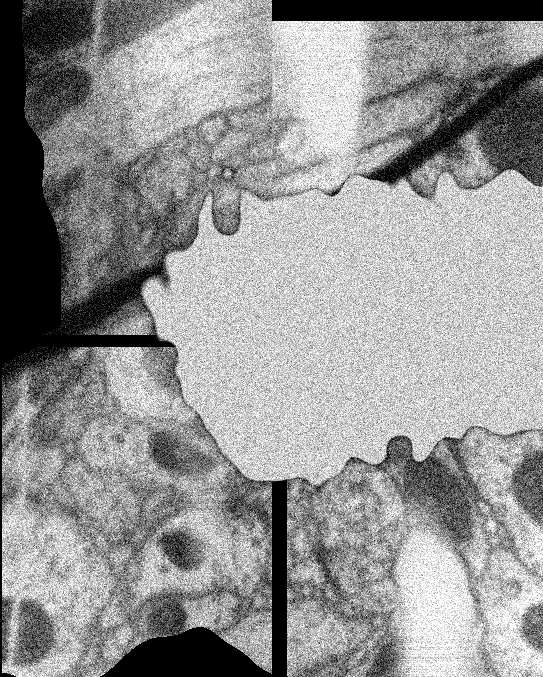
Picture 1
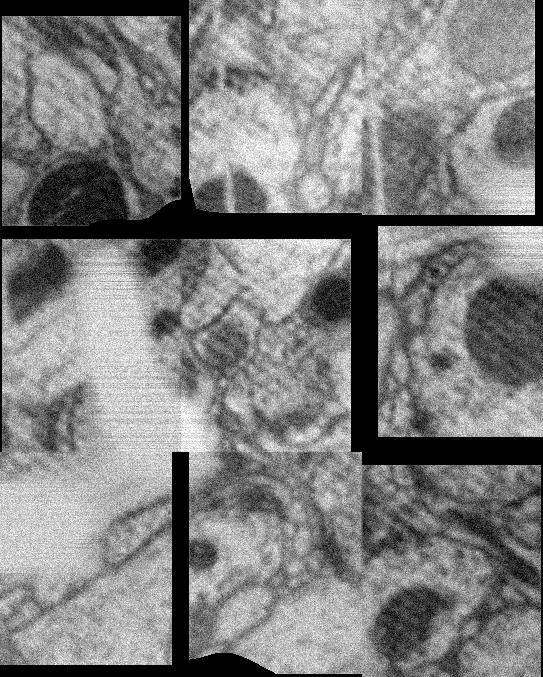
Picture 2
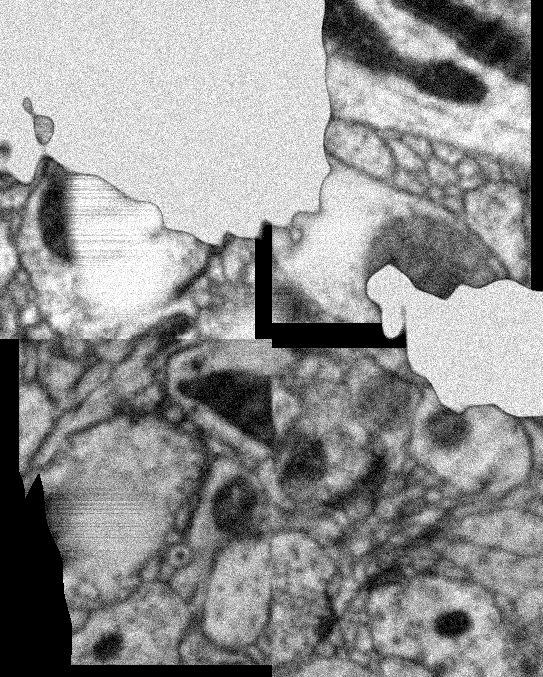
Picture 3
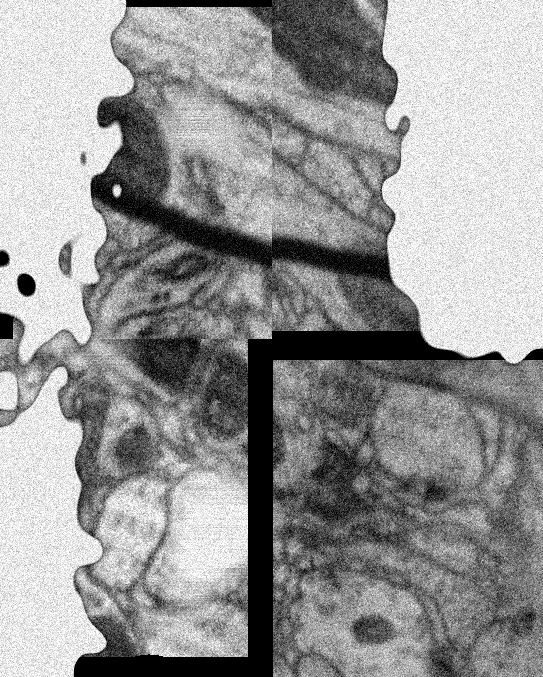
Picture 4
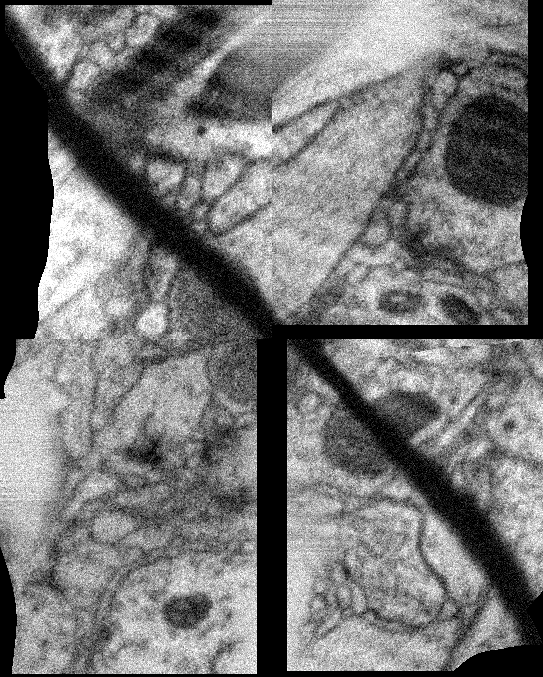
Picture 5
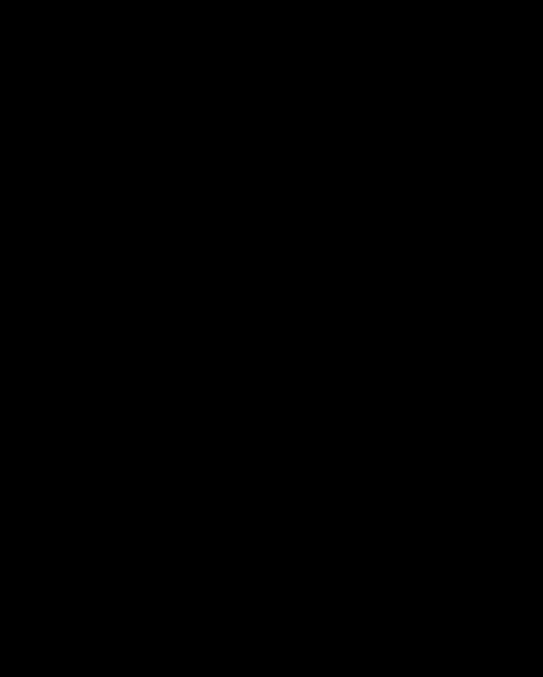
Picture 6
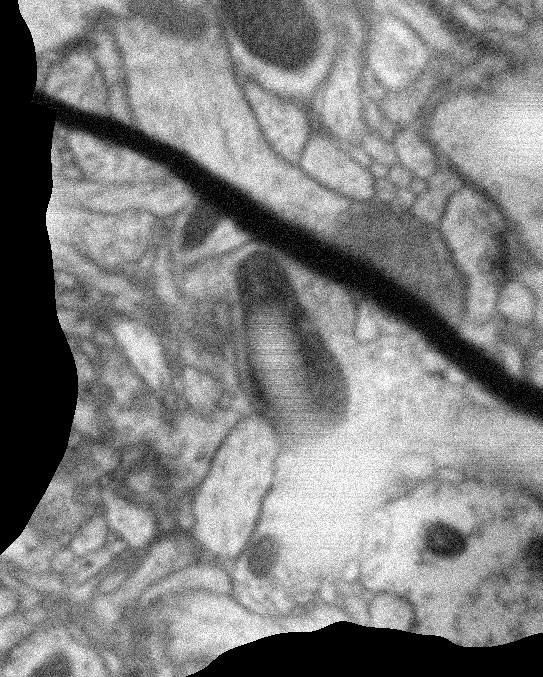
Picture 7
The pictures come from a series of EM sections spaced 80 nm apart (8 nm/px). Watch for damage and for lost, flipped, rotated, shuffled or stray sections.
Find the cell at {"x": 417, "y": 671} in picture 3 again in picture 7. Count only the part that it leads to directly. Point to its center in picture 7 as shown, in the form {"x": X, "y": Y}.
{"x": 391, "y": 621}

